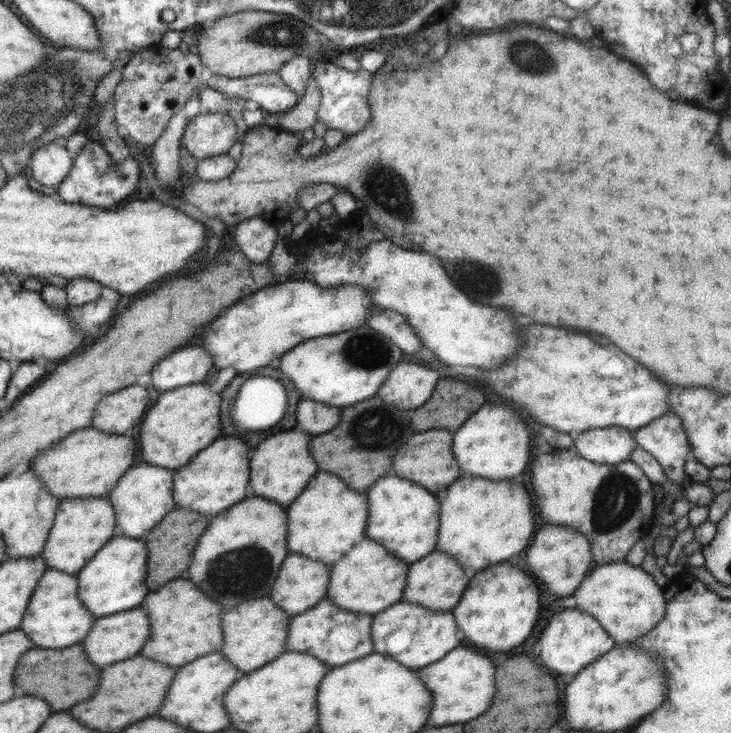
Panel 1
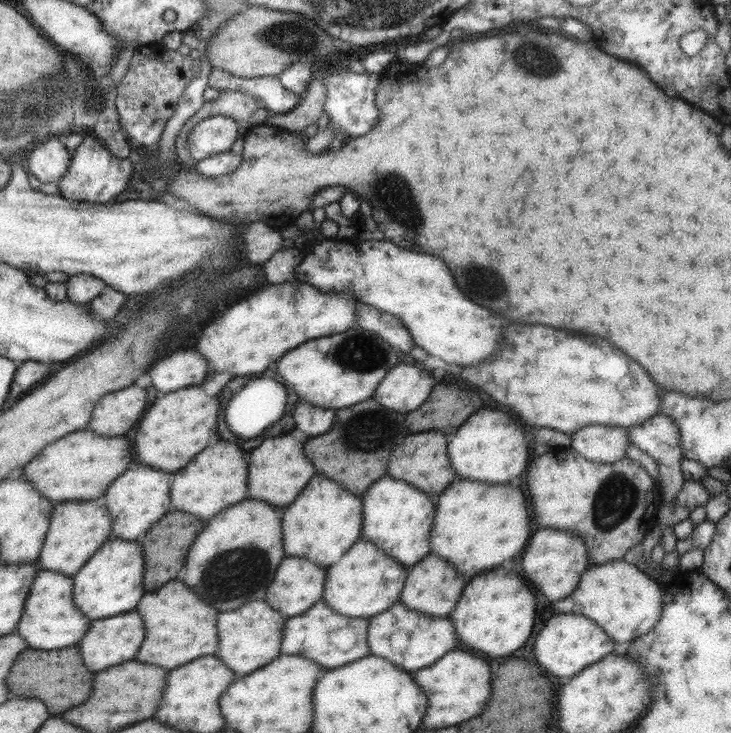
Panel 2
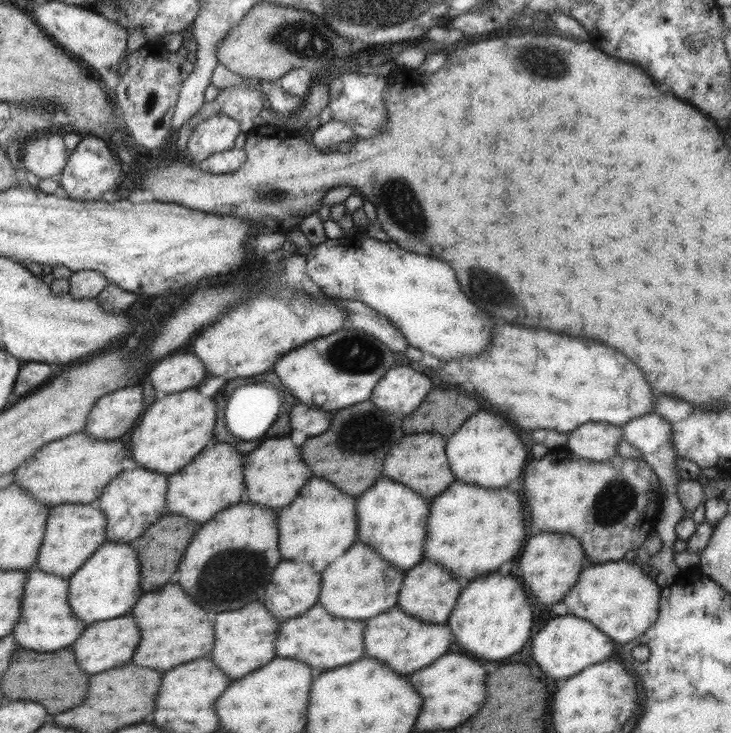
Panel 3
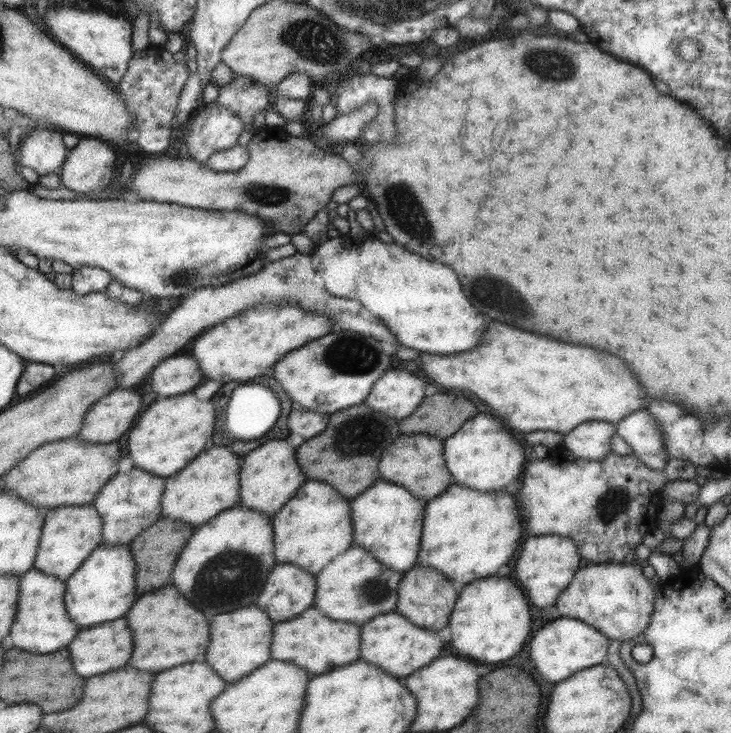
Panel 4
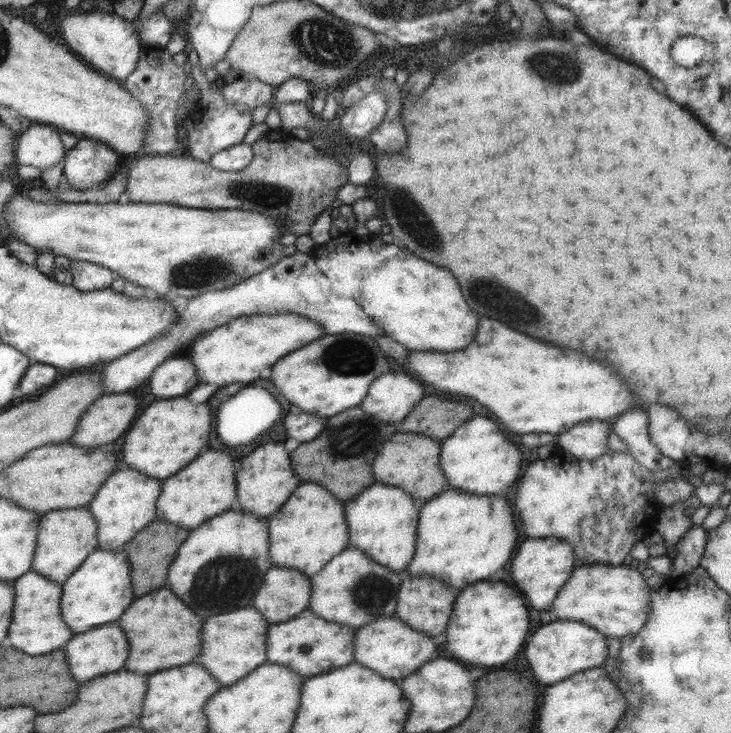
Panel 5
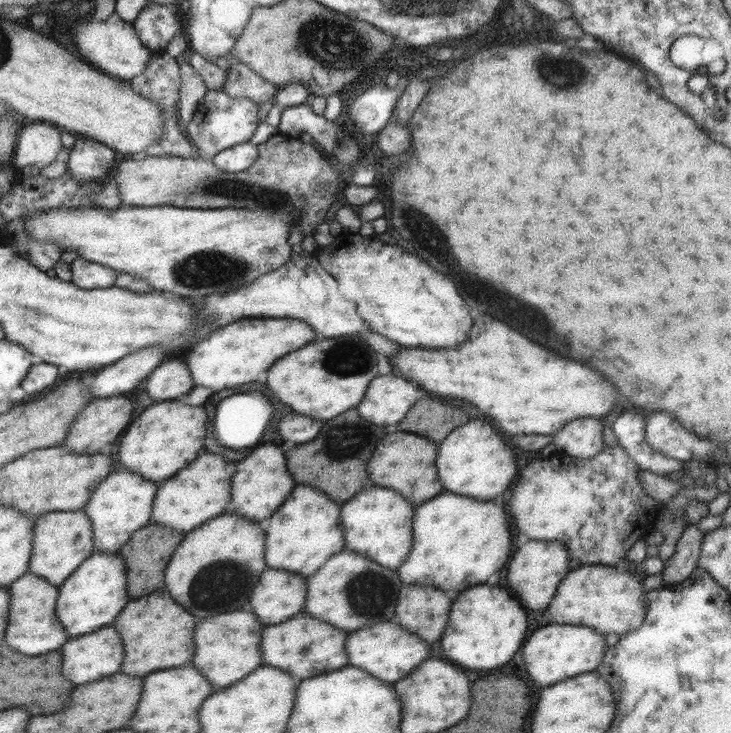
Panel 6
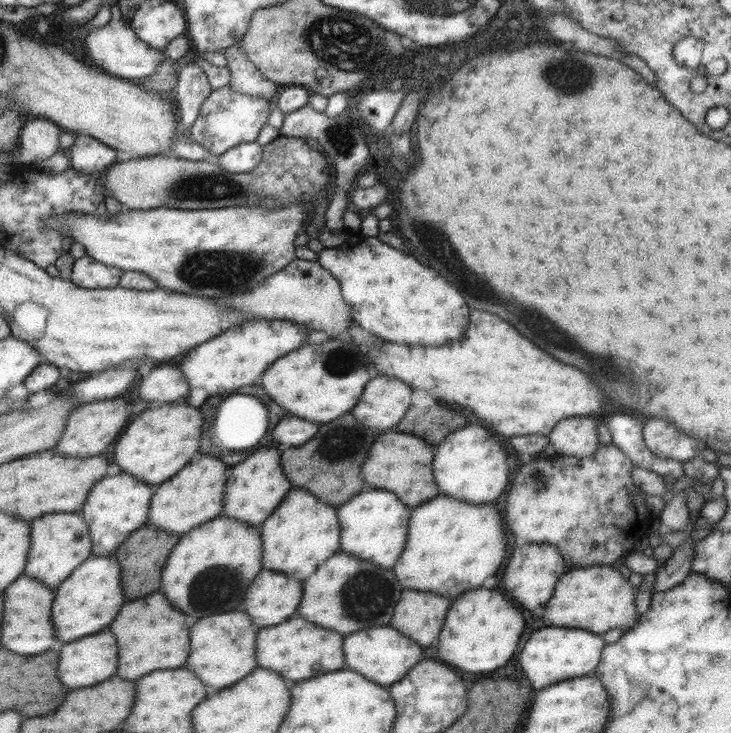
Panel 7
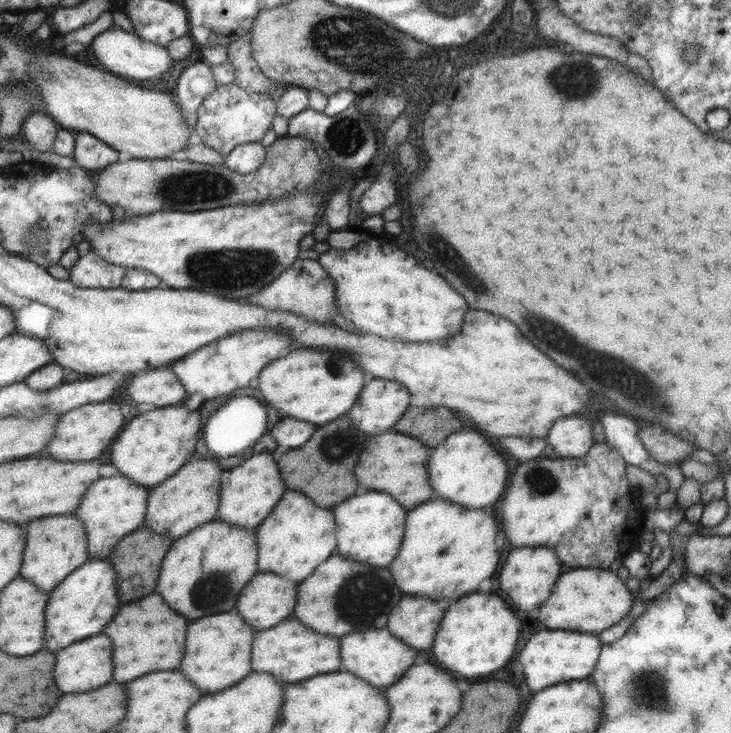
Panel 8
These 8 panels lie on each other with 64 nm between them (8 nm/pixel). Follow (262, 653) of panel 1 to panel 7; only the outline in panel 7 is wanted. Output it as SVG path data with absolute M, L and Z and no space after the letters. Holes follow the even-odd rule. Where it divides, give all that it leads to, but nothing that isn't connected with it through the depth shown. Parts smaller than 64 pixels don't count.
M243 610L199 618L189 630L191 652L187 658L187 670L196 674L210 692L239 682L257 667L255 641L259 629Z

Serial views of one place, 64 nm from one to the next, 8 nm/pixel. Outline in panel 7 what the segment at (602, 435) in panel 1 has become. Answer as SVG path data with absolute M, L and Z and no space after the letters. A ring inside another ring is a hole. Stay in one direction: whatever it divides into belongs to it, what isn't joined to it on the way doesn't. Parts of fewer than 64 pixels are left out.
M575 417L561 420L547 435L559 456L586 458L593 453L598 441L598 417Z

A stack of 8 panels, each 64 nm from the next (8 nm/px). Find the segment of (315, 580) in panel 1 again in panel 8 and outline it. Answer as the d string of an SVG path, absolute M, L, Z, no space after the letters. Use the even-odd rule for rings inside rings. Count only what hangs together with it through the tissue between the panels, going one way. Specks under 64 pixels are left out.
M257 571L249 580L249 584L241 590L234 610L255 631L267 630L289 618L297 600L298 583L291 582L282 576L270 572Z

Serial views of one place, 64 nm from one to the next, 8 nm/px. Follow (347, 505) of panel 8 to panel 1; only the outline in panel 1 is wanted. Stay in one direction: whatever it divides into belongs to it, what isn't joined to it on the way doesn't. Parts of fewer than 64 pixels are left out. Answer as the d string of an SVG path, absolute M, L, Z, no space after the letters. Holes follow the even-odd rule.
M395 473L379 477L365 493L369 504L365 536L381 543L407 564L417 562L436 549L440 511L437 498L440 495L425 490L409 479L395 476Z

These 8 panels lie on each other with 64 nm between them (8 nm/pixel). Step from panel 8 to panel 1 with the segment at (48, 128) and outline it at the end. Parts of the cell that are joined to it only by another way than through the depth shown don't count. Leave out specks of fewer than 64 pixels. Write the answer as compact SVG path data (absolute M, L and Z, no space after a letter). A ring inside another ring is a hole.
M50 142L45 146L40 146L30 158L27 166L27 174L29 178L34 178L39 184L43 186L56 188L58 184L67 176L67 173L72 167L72 160L74 158L67 152L63 143Z

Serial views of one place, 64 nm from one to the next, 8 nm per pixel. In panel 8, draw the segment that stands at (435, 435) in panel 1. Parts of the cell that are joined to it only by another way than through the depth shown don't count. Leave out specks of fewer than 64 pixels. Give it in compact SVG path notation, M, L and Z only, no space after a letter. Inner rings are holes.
M397 432L368 437L365 448L359 453L359 460L354 464L354 475L360 489L365 486L365 489L386 492L407 510L429 501L435 497L426 469L430 449L420 440Z

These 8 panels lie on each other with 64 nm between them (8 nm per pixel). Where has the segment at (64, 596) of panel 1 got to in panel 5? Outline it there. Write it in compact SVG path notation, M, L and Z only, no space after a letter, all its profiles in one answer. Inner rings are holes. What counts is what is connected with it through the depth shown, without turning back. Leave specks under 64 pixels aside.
M31 569L16 578L13 586L14 605L11 624L7 629L7 638L11 646L29 654L29 656L47 654L51 650L61 648L73 636L73 632L69 630L61 616L62 585Z

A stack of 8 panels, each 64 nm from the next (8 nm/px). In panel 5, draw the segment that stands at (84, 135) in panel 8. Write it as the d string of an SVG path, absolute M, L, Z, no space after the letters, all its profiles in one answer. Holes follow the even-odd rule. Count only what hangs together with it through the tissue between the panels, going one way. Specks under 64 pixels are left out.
M79 137L73 148L67 149L63 159L62 174L65 177L69 189L85 191L93 186L101 187L107 183L115 173L121 170L121 160L109 145L89 137Z

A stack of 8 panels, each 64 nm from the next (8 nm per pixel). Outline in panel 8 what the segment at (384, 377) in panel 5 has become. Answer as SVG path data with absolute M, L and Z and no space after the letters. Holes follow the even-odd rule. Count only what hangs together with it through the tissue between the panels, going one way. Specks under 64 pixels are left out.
M369 378L345 418L372 437L394 427L408 408L409 397L400 382Z

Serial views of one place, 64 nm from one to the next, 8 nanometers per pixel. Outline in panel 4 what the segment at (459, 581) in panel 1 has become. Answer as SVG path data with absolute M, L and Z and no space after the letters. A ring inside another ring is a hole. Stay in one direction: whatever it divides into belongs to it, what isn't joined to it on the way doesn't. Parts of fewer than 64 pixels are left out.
M415 566L402 573L397 592L396 611L408 617L415 626L445 632L448 618L453 610L459 587L455 586L442 572L428 566Z

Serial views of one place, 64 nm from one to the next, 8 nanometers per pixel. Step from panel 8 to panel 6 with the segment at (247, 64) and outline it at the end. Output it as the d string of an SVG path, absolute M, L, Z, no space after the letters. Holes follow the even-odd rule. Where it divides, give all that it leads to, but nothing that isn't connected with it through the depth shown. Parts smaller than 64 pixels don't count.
M231 52L227 56L230 56L230 65L221 89L229 98L246 98L259 105L269 99L273 100L277 92L276 85L265 82L246 64L233 58Z

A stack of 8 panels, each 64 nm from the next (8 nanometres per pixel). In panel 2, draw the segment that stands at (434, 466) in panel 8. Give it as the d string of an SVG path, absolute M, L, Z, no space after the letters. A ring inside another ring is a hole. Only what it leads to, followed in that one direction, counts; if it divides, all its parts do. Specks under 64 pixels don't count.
M481 408L448 437L447 456L458 478L503 484L513 476L523 474L529 462L529 445L525 440L525 430L517 418L503 410Z

